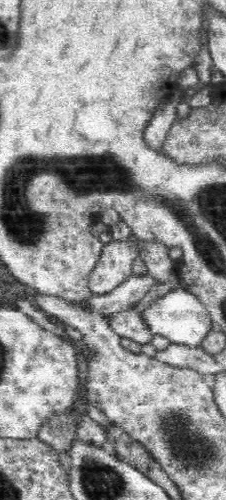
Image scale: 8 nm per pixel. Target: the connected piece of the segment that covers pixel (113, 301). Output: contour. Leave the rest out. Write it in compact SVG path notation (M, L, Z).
M148 272L145 275L131 274L109 293L103 295L92 293L87 299L88 309L109 317L123 310L131 310L140 299L143 299L155 282L154 277L151 277Z

